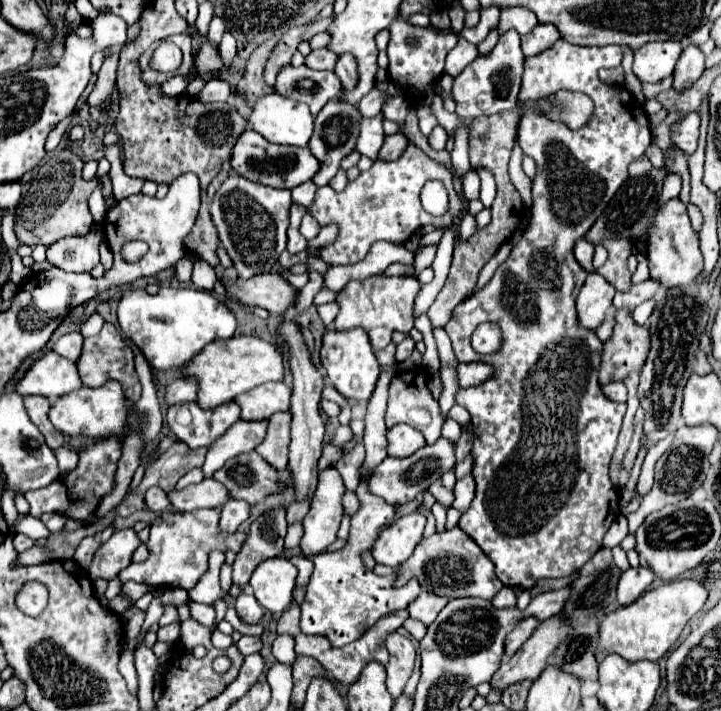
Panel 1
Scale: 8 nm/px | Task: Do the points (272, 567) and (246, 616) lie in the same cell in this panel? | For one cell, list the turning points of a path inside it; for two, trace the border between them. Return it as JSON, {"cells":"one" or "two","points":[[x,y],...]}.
{"cells":"two","points":[[248,588],[251,589],[252,593],[254,594],[254,597],[257,599],[257,602],[259,602],[259,604],[264,608],[264,611]]}

